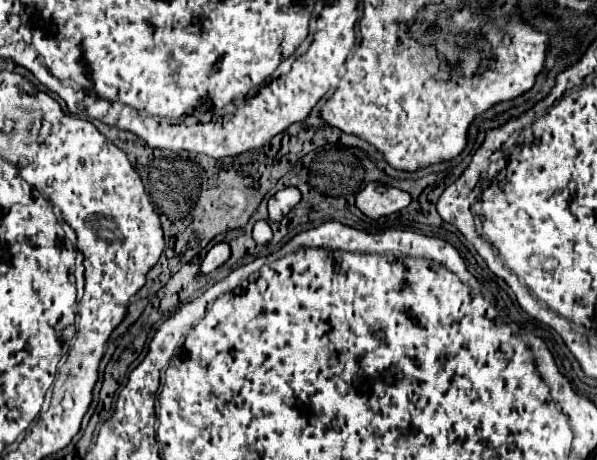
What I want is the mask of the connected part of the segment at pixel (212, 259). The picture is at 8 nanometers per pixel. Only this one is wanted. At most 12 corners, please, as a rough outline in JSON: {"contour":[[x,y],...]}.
{"contour":[[217,244],[207,252],[199,272],[211,274],[229,260],[231,246]]}

